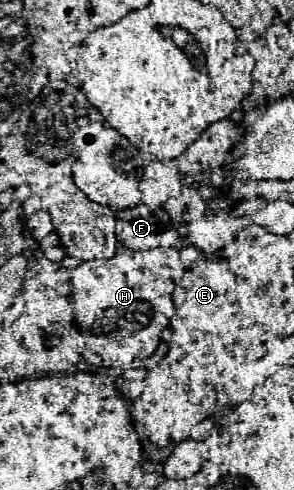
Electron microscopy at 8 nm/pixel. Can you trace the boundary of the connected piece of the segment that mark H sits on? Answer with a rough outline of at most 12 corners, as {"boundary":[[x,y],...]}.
{"boundary":[[175,247],[79,263],[85,359],[137,367],[173,315]]}

